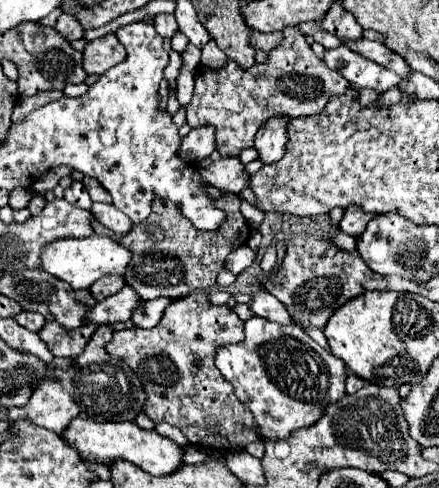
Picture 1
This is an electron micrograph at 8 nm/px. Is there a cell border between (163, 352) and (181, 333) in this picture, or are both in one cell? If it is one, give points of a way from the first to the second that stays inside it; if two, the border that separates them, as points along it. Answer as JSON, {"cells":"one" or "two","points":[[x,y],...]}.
{"cells":"one","points":[[176,347]]}

